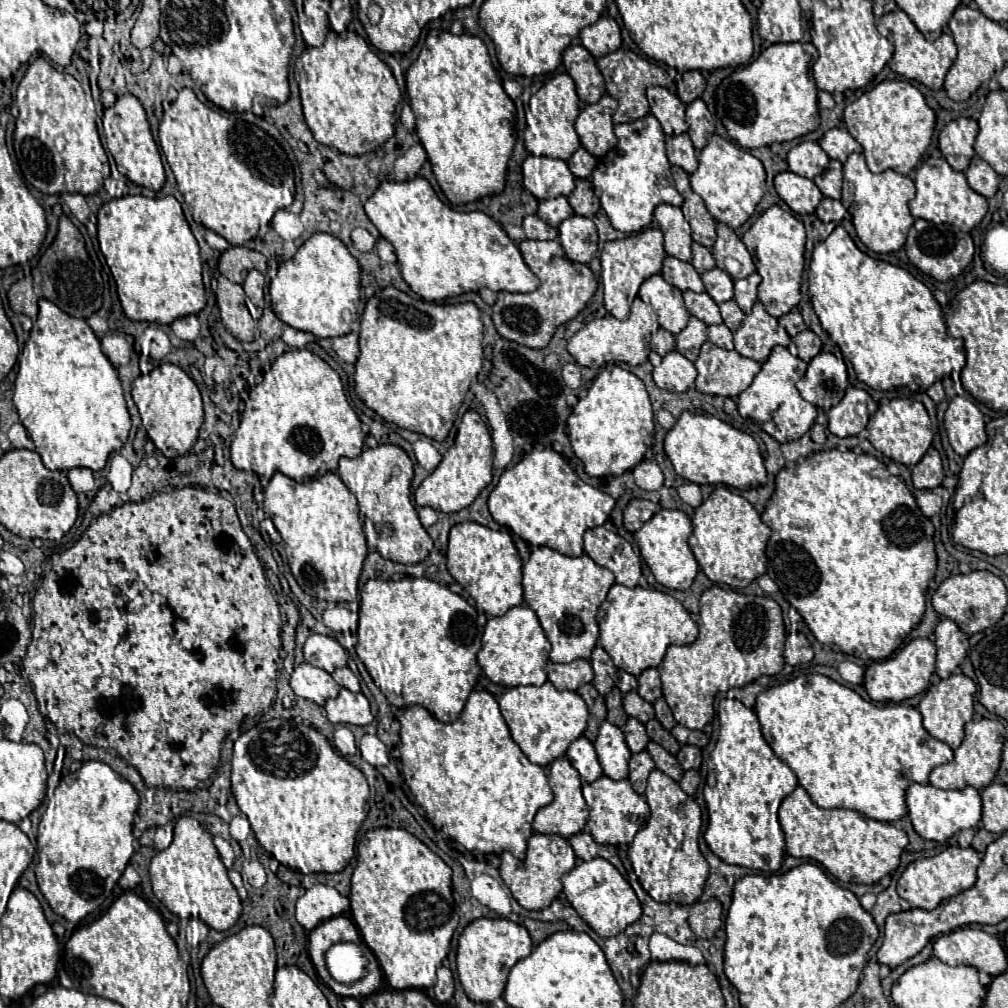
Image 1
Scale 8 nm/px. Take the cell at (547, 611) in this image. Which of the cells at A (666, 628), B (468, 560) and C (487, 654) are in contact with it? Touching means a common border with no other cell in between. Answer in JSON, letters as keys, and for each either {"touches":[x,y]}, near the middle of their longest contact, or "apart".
{"A":{"touches":[597,613]},"B":{"touches":[521,583]},"C":{"touches":[541,627]}}

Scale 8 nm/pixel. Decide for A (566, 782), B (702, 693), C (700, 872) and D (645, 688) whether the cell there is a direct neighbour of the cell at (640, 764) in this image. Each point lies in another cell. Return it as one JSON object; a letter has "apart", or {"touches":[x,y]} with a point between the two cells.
{"A":"apart","B":"apart","C":{"touches":[647,780]},"D":"apart"}

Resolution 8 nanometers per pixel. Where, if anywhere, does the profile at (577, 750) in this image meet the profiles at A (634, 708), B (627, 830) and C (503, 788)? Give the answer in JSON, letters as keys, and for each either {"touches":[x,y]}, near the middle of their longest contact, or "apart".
{"A":"apart","B":{"touches":[593,781]},"C":"apart"}

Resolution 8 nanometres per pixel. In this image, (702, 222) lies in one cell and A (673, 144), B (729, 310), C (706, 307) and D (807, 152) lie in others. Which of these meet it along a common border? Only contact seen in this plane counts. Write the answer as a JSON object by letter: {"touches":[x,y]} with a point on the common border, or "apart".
{"A":{"touches":[681,167]},"B":"apart","C":"apart","D":"apart"}

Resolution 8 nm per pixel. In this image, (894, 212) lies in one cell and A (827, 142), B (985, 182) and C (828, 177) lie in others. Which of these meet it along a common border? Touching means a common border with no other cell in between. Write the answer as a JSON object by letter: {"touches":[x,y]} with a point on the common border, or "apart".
{"A":{"touches":[851,153]},"B":"apart","C":{"touches":[842,180]}}

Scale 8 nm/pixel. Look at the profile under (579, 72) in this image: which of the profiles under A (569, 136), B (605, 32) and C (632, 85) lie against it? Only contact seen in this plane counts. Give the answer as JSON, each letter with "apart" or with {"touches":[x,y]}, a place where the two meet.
{"A":{"touches":[575,87]},"B":{"touches":[587,49]},"C":{"touches":[601,75]}}

